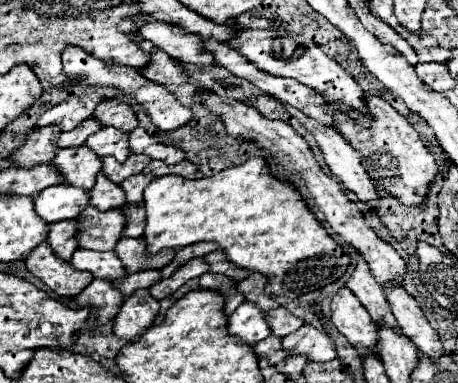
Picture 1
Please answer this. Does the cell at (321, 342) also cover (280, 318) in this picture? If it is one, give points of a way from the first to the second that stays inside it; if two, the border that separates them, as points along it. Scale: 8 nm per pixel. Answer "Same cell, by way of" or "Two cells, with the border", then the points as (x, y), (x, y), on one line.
Two cells, with the border (283, 338), (288, 336), (288, 334), (291, 334), (292, 332), (295, 332), (296, 330), (302, 328), (302, 326), (304, 326), (305, 323)

